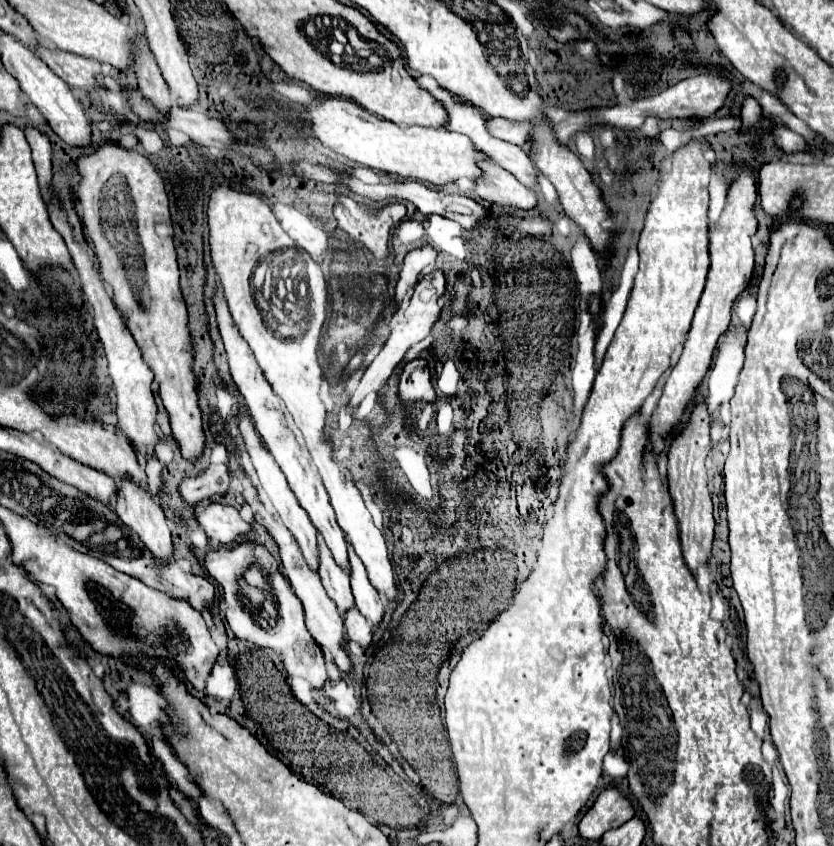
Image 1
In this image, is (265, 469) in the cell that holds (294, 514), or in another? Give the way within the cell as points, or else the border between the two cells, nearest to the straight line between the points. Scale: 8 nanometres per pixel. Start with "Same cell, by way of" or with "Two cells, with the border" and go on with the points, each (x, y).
Same cell, by way of (294, 513)

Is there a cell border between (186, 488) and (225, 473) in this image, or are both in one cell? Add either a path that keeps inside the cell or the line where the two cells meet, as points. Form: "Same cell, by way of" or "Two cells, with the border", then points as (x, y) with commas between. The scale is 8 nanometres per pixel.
Same cell, by way of (205, 481)

